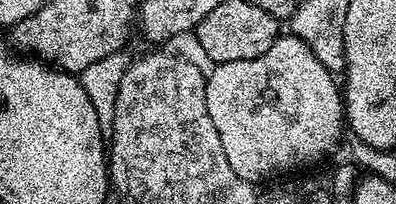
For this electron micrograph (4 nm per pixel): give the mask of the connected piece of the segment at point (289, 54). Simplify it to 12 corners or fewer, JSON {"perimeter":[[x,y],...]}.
{"perimeter":[[282,34],[216,64],[207,113],[261,185],[340,141],[343,91]]}

